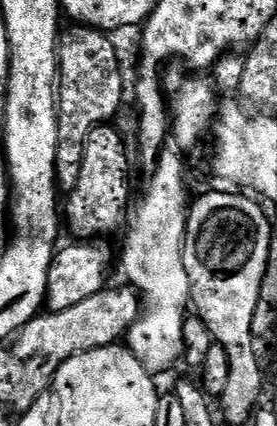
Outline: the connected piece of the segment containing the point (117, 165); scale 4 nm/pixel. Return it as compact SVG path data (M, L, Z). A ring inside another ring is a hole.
M113 125L93 127L91 137L87 137L87 145L83 149L83 165L79 169L79 181L73 191L68 192L69 204L64 204L63 215L67 227L77 234L81 241L97 241L109 237L125 223L125 210L129 207L129 151L125 148L125 139L113 128Z

